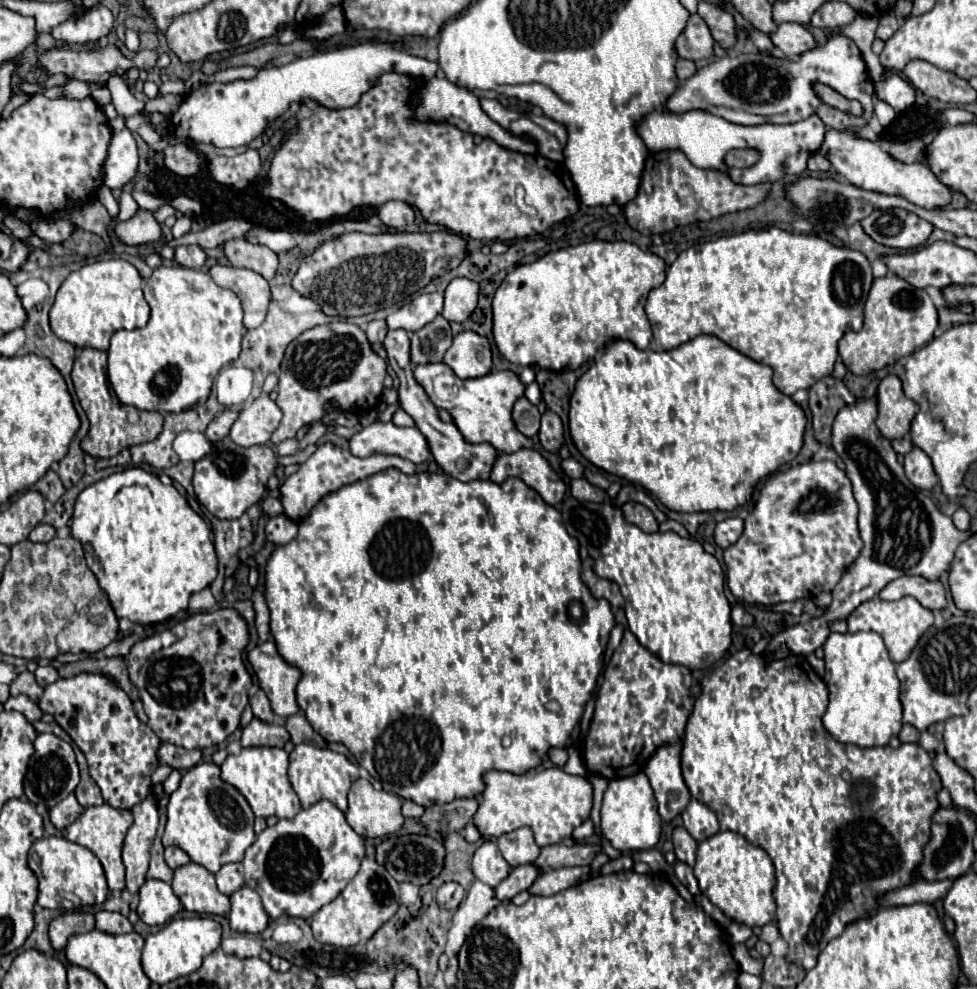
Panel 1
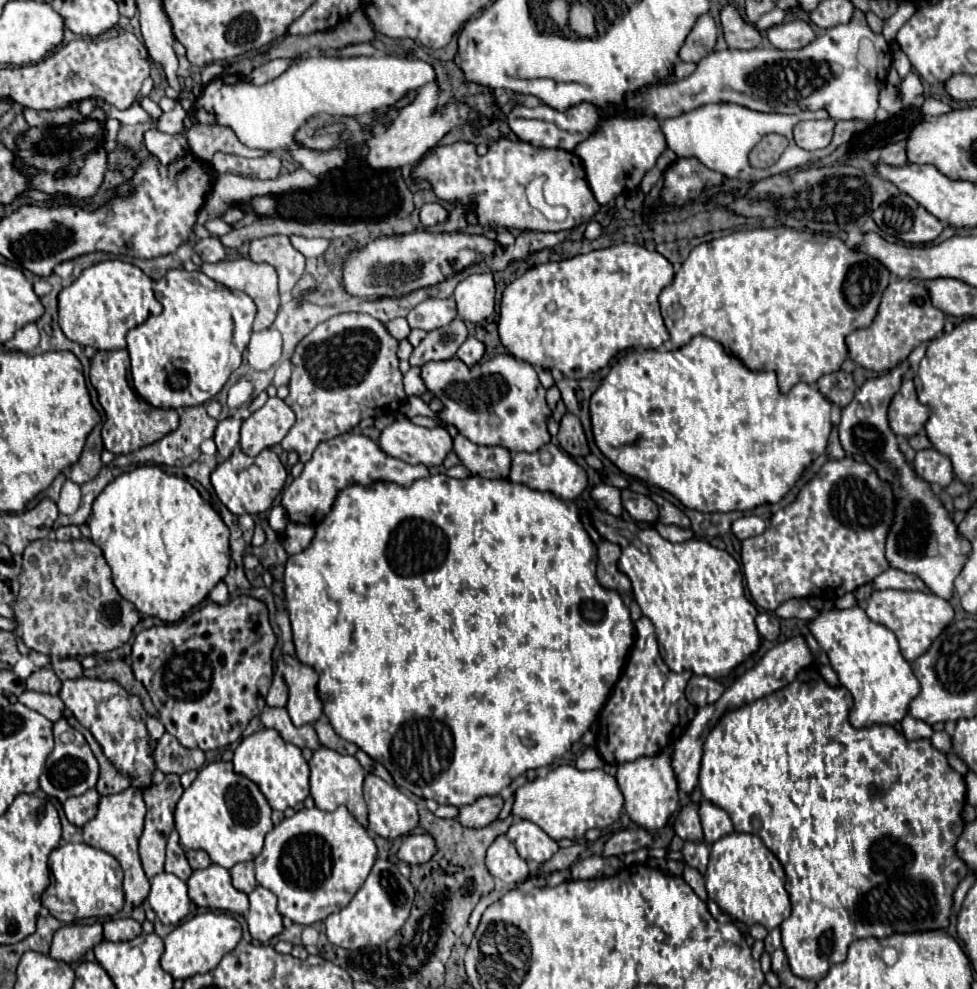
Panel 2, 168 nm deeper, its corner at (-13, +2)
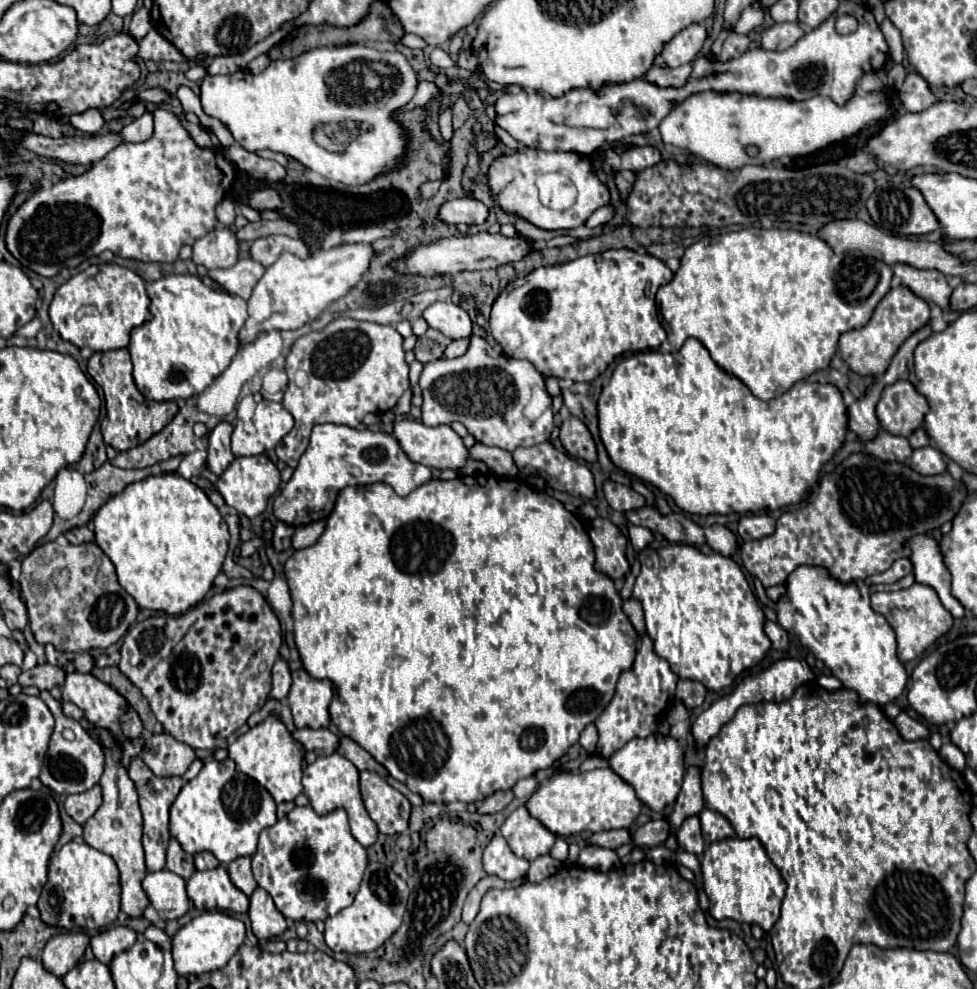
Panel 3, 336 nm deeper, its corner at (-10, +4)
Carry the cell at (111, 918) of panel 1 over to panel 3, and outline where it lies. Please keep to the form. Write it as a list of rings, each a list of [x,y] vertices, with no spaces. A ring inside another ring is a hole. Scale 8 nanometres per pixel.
[[[115,926],[111,930],[103,930],[91,938],[91,950],[95,952],[95,958],[103,964],[111,960],[113,954],[123,952],[125,948],[131,948],[137,940],[137,932],[127,926]]]

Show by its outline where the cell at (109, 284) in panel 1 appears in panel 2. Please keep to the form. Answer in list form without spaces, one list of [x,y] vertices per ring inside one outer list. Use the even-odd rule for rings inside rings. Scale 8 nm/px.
[[[106,260],[86,268],[58,294],[58,322],[64,336],[96,350],[126,348],[126,332],[142,324],[150,314],[160,312],[162,306],[154,298],[152,280],[134,264],[122,260]]]

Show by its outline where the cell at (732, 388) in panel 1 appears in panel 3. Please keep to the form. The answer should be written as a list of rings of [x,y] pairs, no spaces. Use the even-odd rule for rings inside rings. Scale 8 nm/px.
[[[689,338],[683,348],[679,352],[673,352],[673,354],[663,354],[663,352],[657,352],[657,350],[649,350],[649,352],[637,352],[629,358],[623,358],[611,378],[609,378],[609,384],[603,386],[601,394],[599,394],[599,402],[597,402],[597,416],[599,416],[599,434],[601,434],[601,440],[603,440],[603,446],[611,458],[611,462],[641,478],[643,482],[647,484],[653,484],[655,488],[659,488],[661,492],[669,494],[677,506],[685,512],[691,512],[691,514],[701,514],[701,516],[707,516],[707,514],[745,514],[745,512],[759,512],[759,510],[777,510],[777,508],[783,508],[783,506],[789,506],[789,504],[797,504],[805,498],[805,494],[811,490],[811,486],[815,484],[817,480],[817,474],[821,470],[821,466],[833,458],[833,454],[841,448],[843,440],[845,440],[845,432],[847,432],[847,420],[845,420],[845,404],[843,404],[843,398],[841,398],[841,392],[831,386],[831,384],[813,384],[813,382],[807,382],[807,380],[799,380],[797,384],[793,384],[793,388],[789,388],[783,396],[775,398],[775,400],[759,400],[757,396],[751,394],[751,390],[733,374],[727,374],[709,354],[709,350],[697,340],[697,338]]]

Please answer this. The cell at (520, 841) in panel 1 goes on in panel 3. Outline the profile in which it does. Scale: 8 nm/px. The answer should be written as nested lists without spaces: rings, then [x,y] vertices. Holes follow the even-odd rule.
[[[523,806],[513,810],[503,822],[501,836],[507,840],[509,848],[525,860],[549,854],[555,844],[555,834],[551,834],[539,820],[531,818]]]

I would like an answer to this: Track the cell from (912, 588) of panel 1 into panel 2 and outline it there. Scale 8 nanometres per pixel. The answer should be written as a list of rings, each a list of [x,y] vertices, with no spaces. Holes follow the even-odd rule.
[[[888,568],[880,576],[876,576],[872,580],[872,586],[874,586],[874,590],[894,588],[894,590],[922,590],[922,592],[926,592],[924,582],[916,574],[908,574],[908,572],[896,570],[896,568]]]

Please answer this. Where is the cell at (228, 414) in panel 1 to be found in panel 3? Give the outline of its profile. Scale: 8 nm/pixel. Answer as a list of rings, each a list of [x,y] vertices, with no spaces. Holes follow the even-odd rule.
[[[219,422],[211,434],[209,434],[209,446],[207,446],[207,466],[213,474],[221,474],[235,458],[231,452],[231,432],[233,424],[231,422]]]

